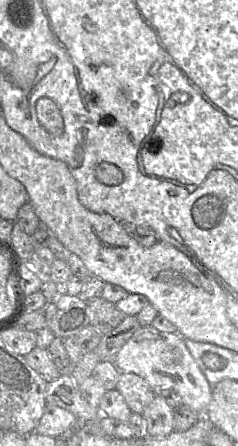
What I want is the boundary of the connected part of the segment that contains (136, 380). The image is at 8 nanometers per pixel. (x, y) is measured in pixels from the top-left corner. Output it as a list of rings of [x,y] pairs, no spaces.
[[[120,372],[116,390],[121,393],[130,410],[141,415],[156,395],[156,391],[143,378],[134,373]]]

